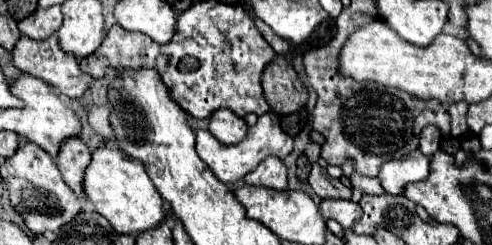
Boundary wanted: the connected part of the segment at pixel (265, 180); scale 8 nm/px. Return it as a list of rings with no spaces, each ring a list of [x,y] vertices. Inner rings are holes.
[[[267,156],[243,180],[245,180],[245,184],[267,186],[267,188],[273,188],[273,190],[287,190],[287,166],[281,158]]]

